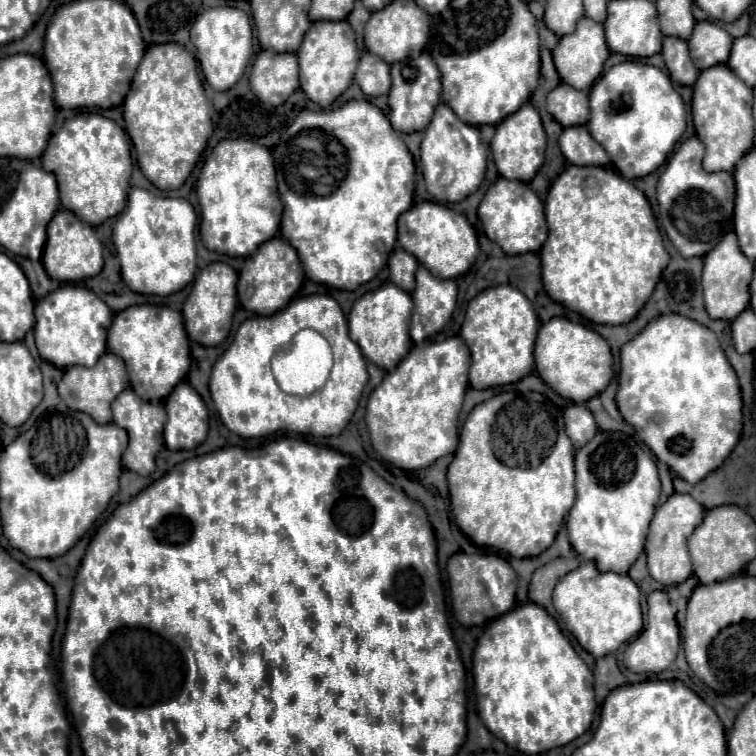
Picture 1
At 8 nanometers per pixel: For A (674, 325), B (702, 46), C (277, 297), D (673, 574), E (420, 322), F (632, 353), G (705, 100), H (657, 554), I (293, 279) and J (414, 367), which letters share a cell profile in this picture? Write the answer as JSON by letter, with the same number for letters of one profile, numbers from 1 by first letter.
{"A":1,"B":2,"C":3,"D":4,"E":5,"F":1,"G":6,"H":4,"I":3,"J":7}

